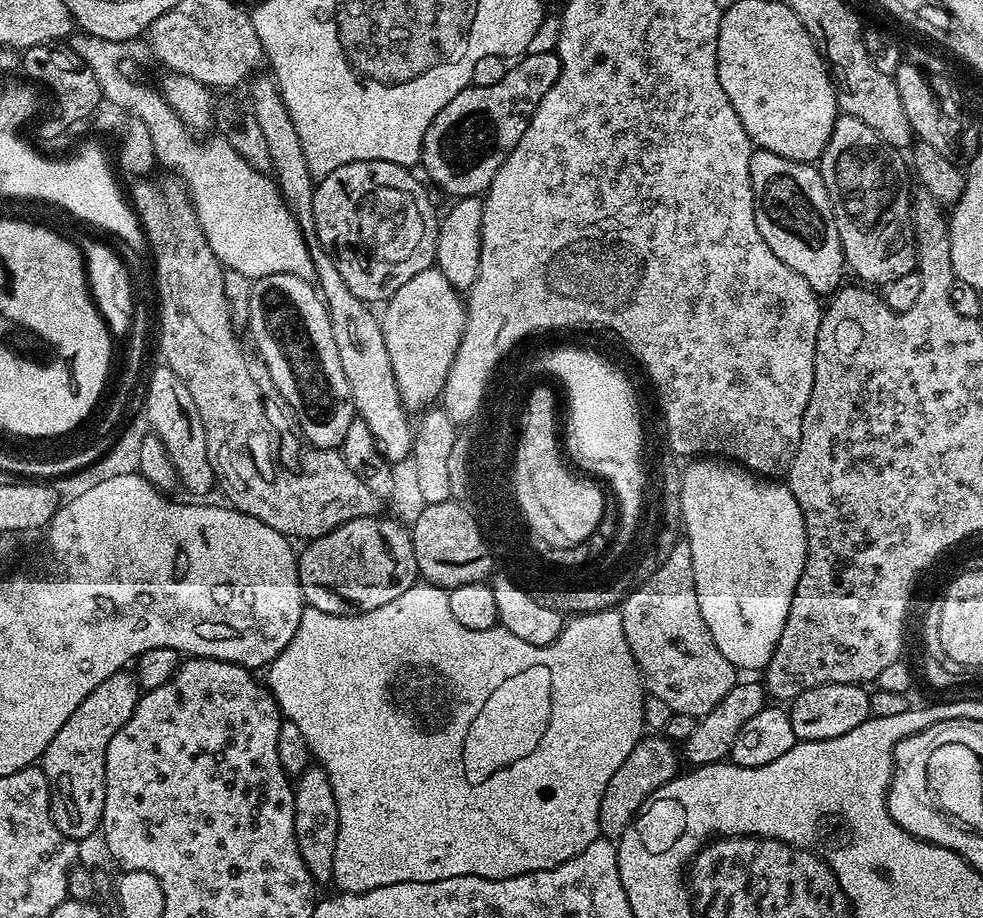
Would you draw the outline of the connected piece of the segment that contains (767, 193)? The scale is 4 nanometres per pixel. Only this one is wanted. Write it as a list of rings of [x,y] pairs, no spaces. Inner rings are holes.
[[[756,148],[750,158],[750,182],[754,194],[754,218],[758,222],[758,234],[762,234],[766,246],[770,246],[774,255],[782,258],[782,262],[786,262],[794,274],[802,274],[802,278],[810,282],[816,293],[835,293],[841,287],[840,279],[846,276],[846,265],[830,194],[819,167],[815,163],[794,162],[790,158],[767,152],[765,148]]]

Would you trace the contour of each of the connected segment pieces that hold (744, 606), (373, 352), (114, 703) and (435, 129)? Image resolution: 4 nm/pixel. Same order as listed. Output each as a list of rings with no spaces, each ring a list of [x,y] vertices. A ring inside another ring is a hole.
[[[696,458],[689,464],[692,465],[688,469],[685,467],[680,477],[682,528],[686,533],[686,543],[690,546],[690,554],[694,562],[694,586],[698,590],[698,606],[702,610],[702,618],[706,618],[706,626],[714,638],[714,646],[718,646],[718,650],[726,654],[726,658],[735,668],[763,670],[767,668],[778,646],[778,638],[782,638],[782,626],[786,626],[786,614],[790,614],[790,602],[794,598],[798,578],[802,578],[804,563],[808,557],[802,510],[798,510],[798,502],[794,502],[794,494],[790,494],[787,483],[749,472],[743,464],[737,464],[727,458]]]
[[[265,76],[255,77],[249,83],[251,102],[248,104],[254,118],[258,120],[263,137],[266,138],[267,149],[270,150],[272,159],[271,171],[274,173],[280,194],[292,211],[292,217],[298,222],[304,241],[308,243],[314,284],[324,303],[328,305],[334,346],[338,346],[338,358],[342,362],[342,370],[346,370],[346,382],[350,382],[352,401],[356,403],[356,414],[370,426],[376,443],[380,445],[380,452],[389,462],[404,459],[407,461],[412,454],[414,424],[413,421],[408,421],[410,412],[398,390],[398,382],[390,366],[390,354],[386,352],[386,342],[377,313],[372,313],[368,309],[371,307],[348,289],[342,274],[338,274],[338,268],[334,266],[330,254],[324,249],[322,242],[318,242],[314,230],[314,178],[308,169],[298,130],[294,130],[294,122],[286,110],[279,88],[271,77]]]
[[[131,671],[115,672],[106,682],[94,686],[90,694],[66,718],[62,730],[50,738],[42,757],[42,767],[48,779],[48,789],[52,795],[52,817],[54,826],[62,830],[66,838],[84,842],[104,823],[106,806],[106,752],[110,740],[134,714],[136,704],[142,695]]]
[[[529,51],[521,55],[516,64],[505,71],[502,82],[494,86],[471,86],[462,89],[430,122],[424,135],[420,164],[423,175],[433,180],[451,198],[480,196],[487,193],[494,174],[518,146],[532,115],[538,110],[542,98],[558,82],[560,60],[555,51]]]

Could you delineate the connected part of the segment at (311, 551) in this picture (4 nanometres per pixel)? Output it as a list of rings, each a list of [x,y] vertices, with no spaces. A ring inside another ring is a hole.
[[[384,514],[359,516],[334,530],[330,530],[317,540],[309,540],[299,549],[296,569],[302,586],[302,594],[307,607],[326,610],[326,614],[357,616],[360,612],[378,610],[386,602],[394,602],[410,586],[418,583],[420,571],[414,558],[414,542],[411,531],[396,520],[387,520]]]

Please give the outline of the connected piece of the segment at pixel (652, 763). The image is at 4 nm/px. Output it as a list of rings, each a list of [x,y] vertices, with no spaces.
[[[648,734],[641,738],[634,750],[630,750],[626,762],[622,762],[618,770],[614,770],[614,778],[606,782],[606,790],[602,794],[598,810],[600,836],[605,840],[619,841],[621,834],[627,830],[637,812],[648,801],[648,797],[653,796],[663,784],[673,780],[681,768],[682,760],[673,741],[660,734]]]

